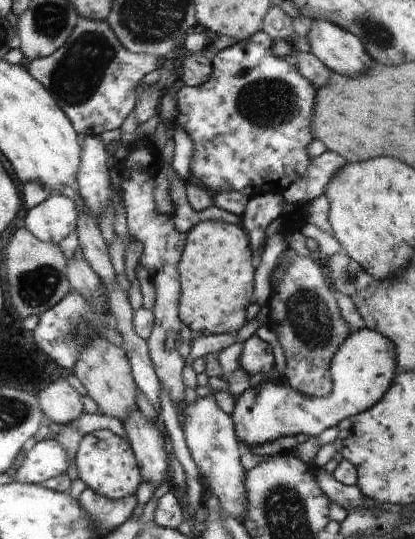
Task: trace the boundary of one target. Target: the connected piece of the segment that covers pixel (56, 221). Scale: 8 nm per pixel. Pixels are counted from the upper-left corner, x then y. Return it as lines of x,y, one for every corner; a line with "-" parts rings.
61,193
52,194
27,211
24,227
40,241
59,245
76,230
78,216
73,200

